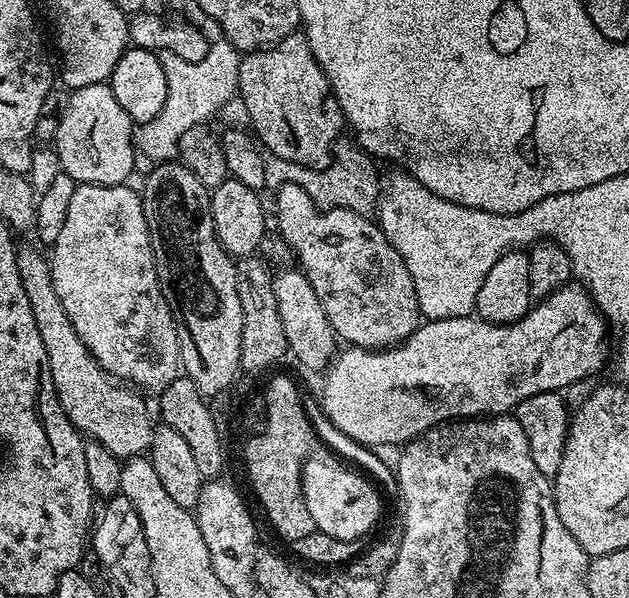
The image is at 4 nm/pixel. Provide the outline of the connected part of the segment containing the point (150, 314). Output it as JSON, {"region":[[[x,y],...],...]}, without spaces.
{"region":[[[78,184],[72,194],[72,202],[68,202],[68,215],[64,218],[64,230],[60,230],[60,238],[52,245],[52,252],[54,252],[54,256],[49,257],[52,286],[56,286],[56,295],[59,296],[60,303],[64,305],[64,310],[67,312],[72,326],[76,326],[76,334],[80,334],[84,346],[92,354],[92,358],[96,358],[99,366],[108,370],[108,374],[129,382],[138,390],[147,390],[146,388],[161,390],[170,384],[180,372],[178,325],[174,323],[174,315],[164,298],[156,274],[156,262],[152,254],[150,231],[148,230],[148,222],[144,218],[141,195],[135,189],[133,192],[126,184]]]}

